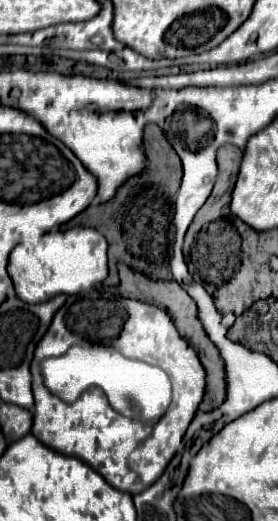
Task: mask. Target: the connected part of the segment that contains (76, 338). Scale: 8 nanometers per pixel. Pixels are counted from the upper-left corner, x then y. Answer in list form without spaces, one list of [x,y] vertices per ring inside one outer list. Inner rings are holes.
[[[97,291],[73,295],[57,311],[49,331],[45,333],[45,339],[41,339],[41,343],[37,345],[31,373],[35,395],[35,417],[31,433],[47,447],[85,461],[115,489],[129,495],[145,491],[165,473],[203,401],[207,387],[207,373],[197,351],[179,335],[173,321],[163,309],[149,303],[125,299],[121,295]],[[99,343],[117,343],[117,351],[125,357],[153,363],[167,371],[173,383],[173,403],[161,419],[141,423],[117,415],[109,407],[109,401],[99,387],[91,387],[89,391],[81,393],[79,399],[73,403],[65,403],[45,387],[41,375],[43,359],[63,355],[73,345]]]

